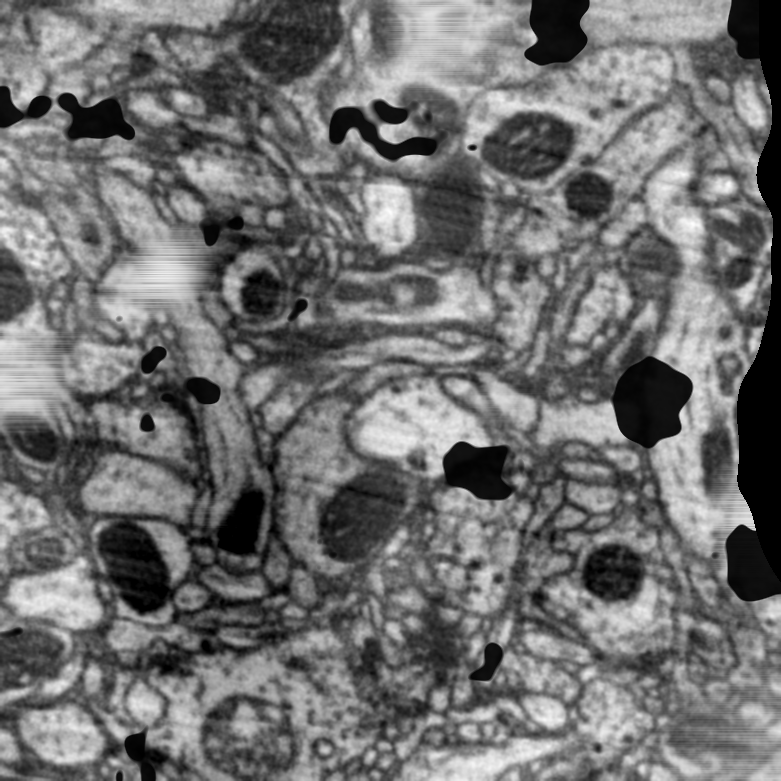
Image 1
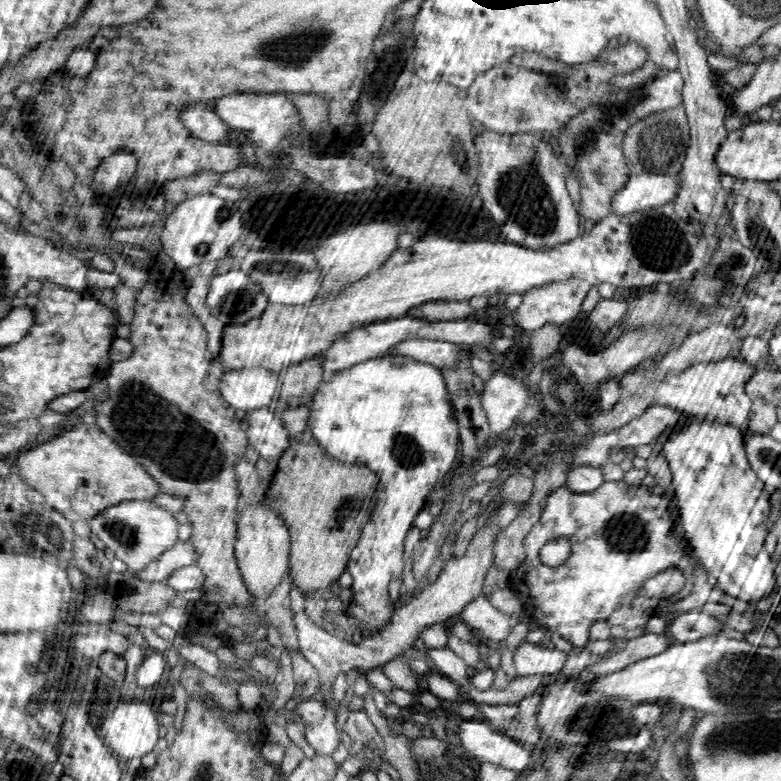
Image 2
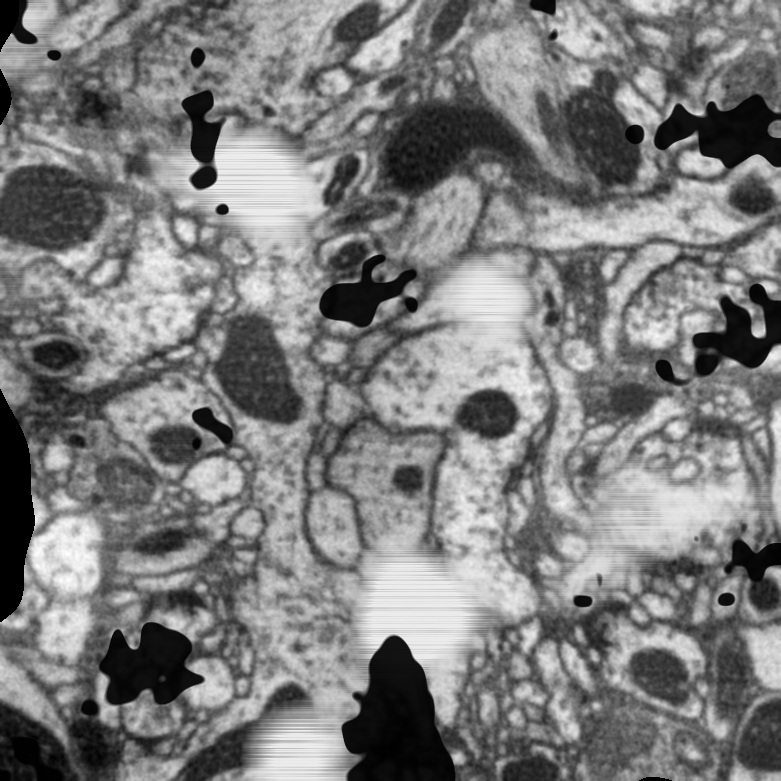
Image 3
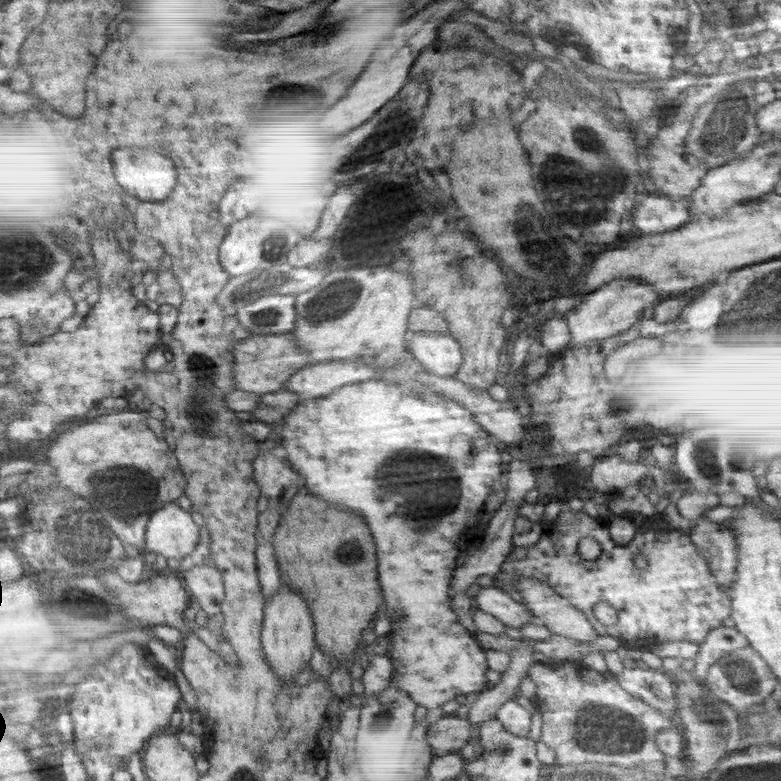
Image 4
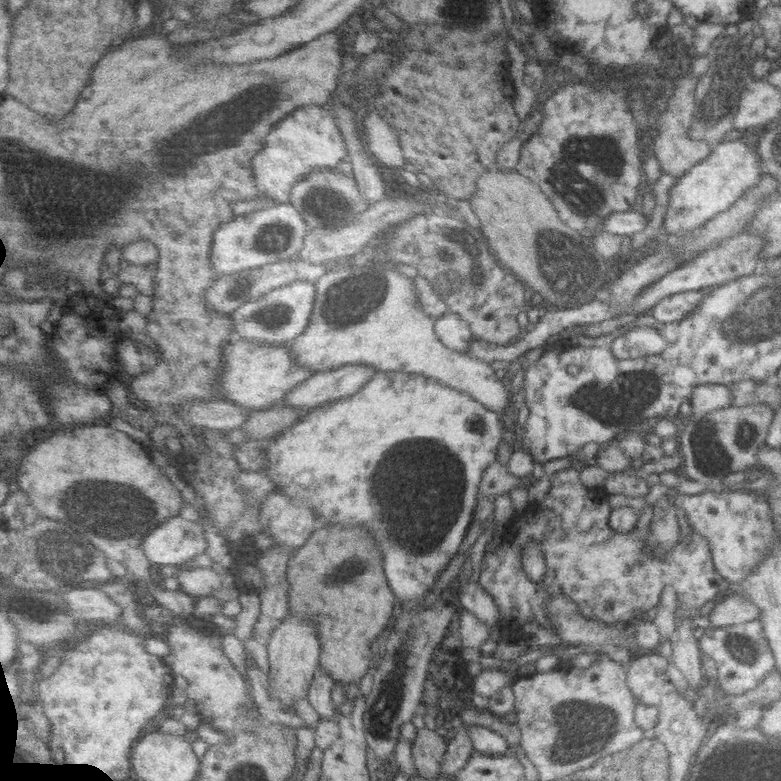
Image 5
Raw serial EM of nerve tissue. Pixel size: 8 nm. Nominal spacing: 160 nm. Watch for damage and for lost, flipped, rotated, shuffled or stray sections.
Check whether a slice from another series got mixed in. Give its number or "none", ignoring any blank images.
none

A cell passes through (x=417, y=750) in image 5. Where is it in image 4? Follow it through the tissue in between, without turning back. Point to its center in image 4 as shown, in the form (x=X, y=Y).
(x=448, y=736)

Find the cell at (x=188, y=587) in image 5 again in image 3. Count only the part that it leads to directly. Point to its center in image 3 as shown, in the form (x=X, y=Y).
(x=251, y=523)

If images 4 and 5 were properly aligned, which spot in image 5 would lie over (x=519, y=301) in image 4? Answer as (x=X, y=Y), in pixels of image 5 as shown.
(x=535, y=298)

